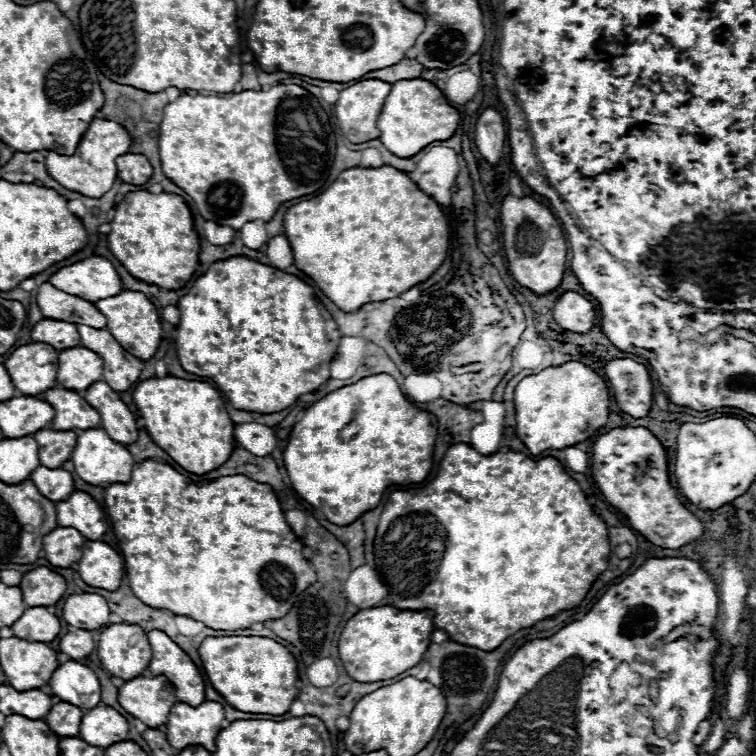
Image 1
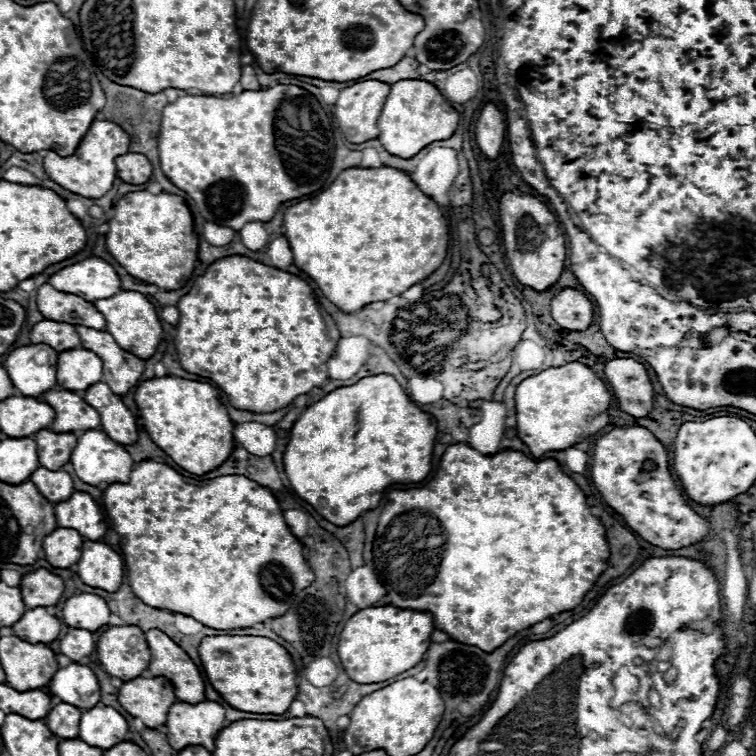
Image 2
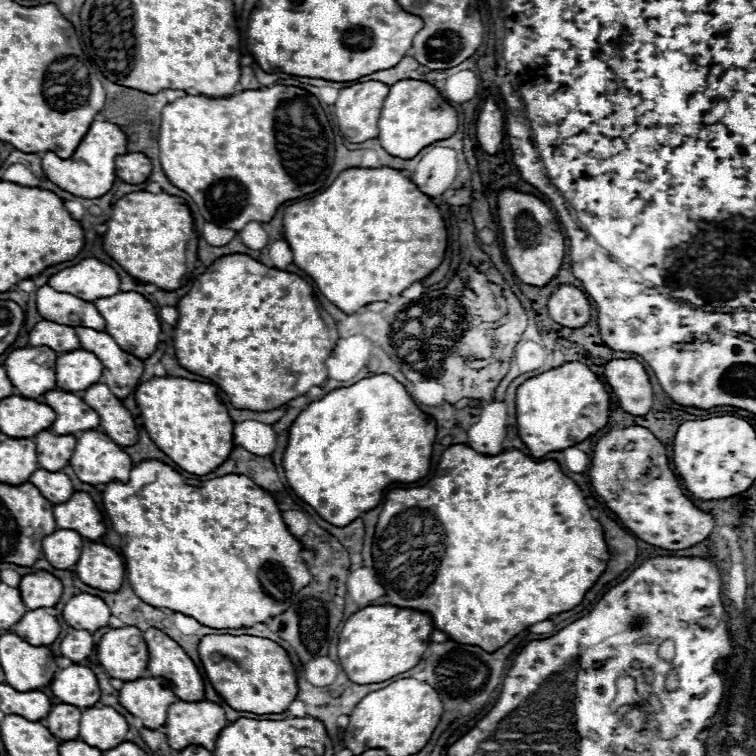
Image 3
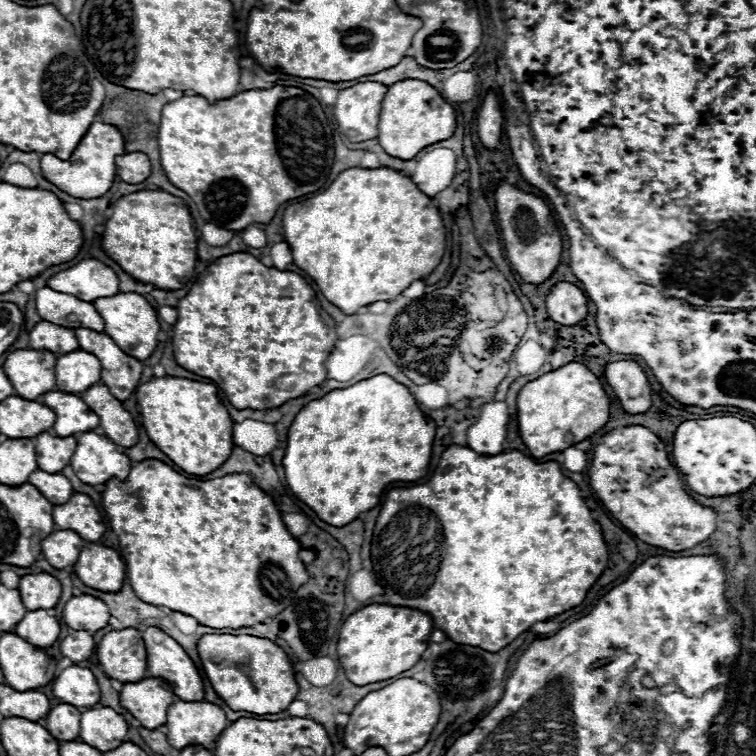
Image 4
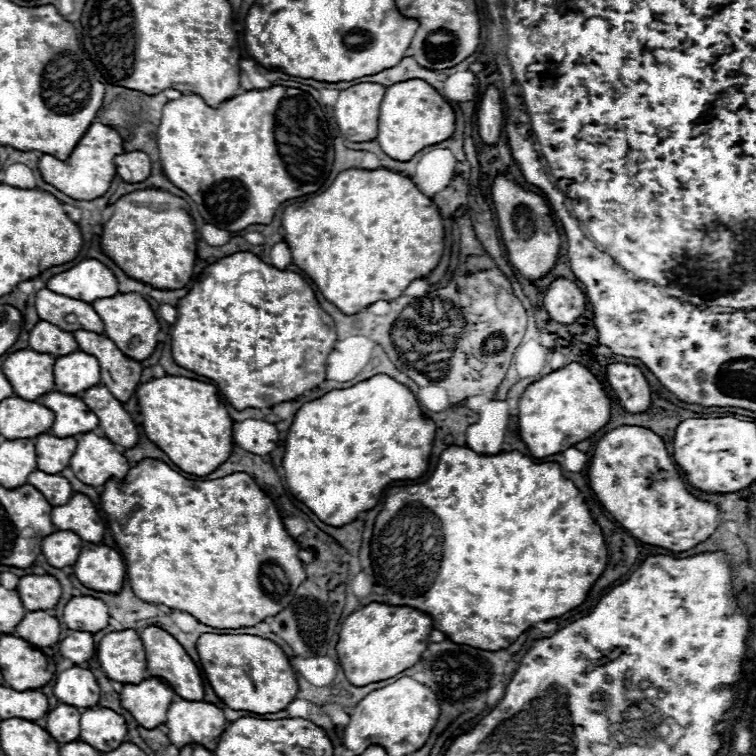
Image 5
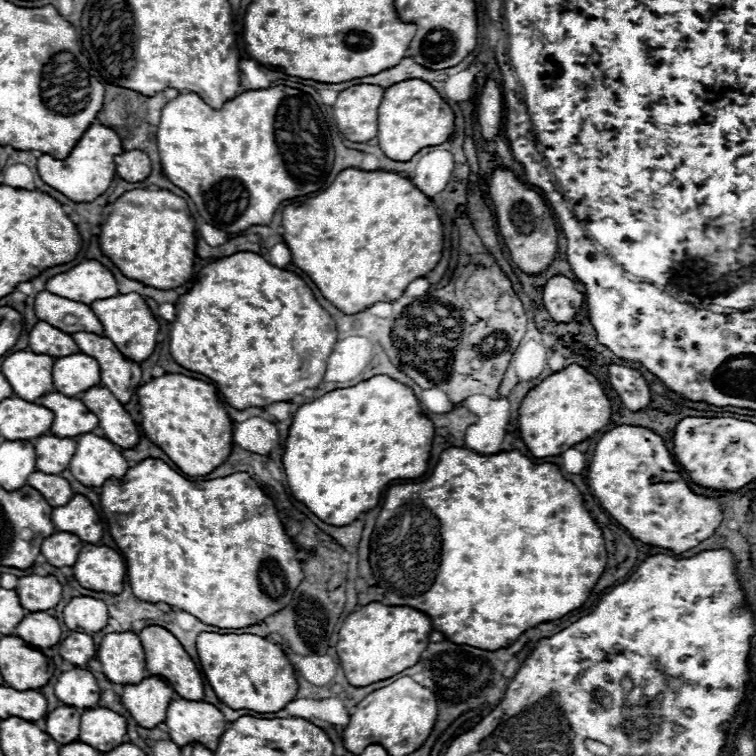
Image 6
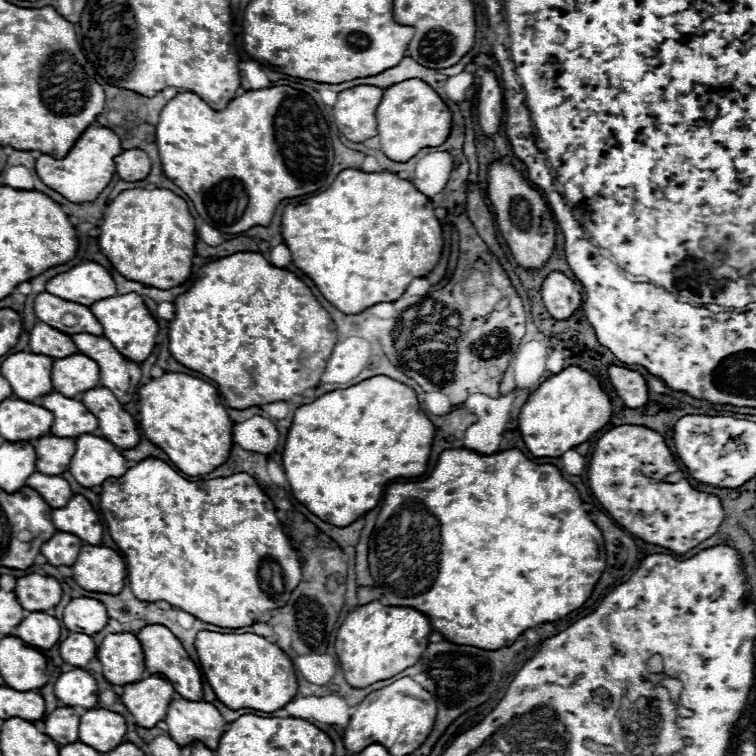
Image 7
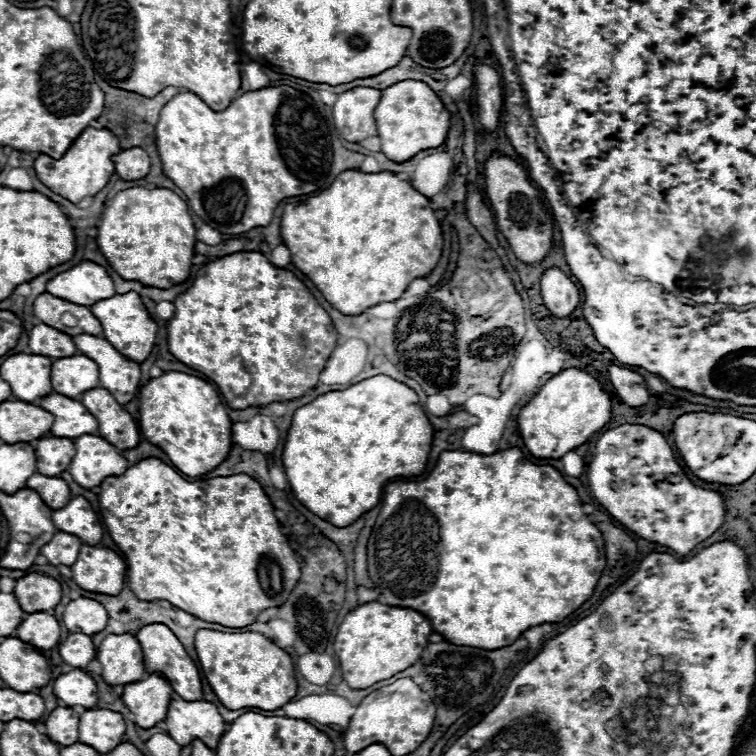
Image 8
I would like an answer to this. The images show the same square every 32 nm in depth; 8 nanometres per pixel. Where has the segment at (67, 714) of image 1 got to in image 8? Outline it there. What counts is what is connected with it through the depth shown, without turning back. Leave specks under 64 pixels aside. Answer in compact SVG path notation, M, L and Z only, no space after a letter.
M58 706L54 712L48 714L44 726L46 726L46 736L60 744L68 746L78 742L78 712L68 708L68 706Z

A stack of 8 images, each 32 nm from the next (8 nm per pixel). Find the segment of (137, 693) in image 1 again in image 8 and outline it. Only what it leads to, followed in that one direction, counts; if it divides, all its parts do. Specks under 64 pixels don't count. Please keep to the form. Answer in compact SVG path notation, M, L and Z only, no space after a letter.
M158 672L148 678L126 684L122 692L122 702L136 716L136 724L140 728L152 728L164 720L164 712L168 712L168 704L172 700L172 686Z

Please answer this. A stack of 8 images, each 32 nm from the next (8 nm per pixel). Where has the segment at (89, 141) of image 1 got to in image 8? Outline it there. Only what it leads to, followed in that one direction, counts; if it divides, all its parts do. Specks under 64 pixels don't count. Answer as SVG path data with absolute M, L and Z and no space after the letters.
M88 126L76 140L74 144L68 148L68 152L60 158L54 160L46 154L40 154L34 162L34 170L38 180L48 186L52 192L60 194L62 198L78 204L84 198L92 198L96 196L110 180L110 176L114 174L114 162L112 156L120 152L120 144L118 138L106 130L106 128L92 128Z

